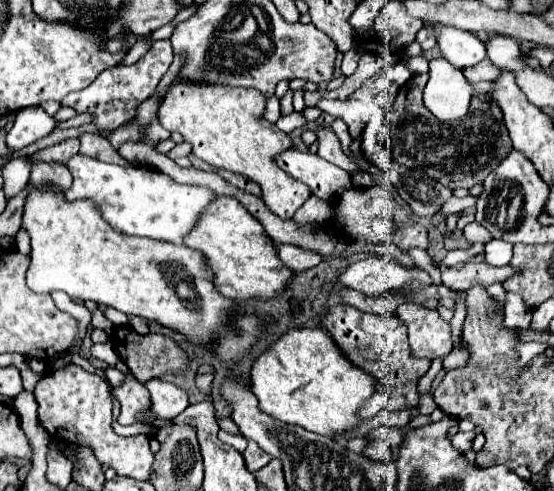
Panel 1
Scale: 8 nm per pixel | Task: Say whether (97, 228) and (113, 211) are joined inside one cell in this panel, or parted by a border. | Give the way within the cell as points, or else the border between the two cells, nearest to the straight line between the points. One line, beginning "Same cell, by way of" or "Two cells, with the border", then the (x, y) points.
Two cells, with the border (65, 191), (66, 198), (69, 201), (75, 199), (92, 201), (99, 210), (101, 217), (112, 228), (122, 232), (122, 234), (183, 244)

